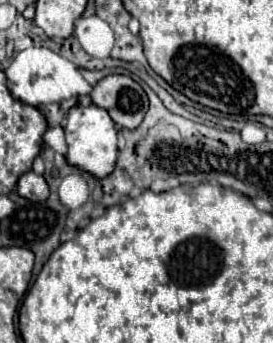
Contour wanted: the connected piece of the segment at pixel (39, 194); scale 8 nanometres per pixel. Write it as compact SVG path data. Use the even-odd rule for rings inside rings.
M30 170L20 176L18 194L26 200L32 200L32 202L44 202L44 198L48 198L48 184L42 176L38 176Z

